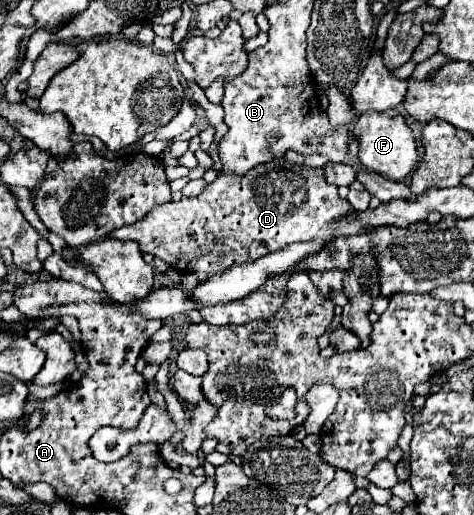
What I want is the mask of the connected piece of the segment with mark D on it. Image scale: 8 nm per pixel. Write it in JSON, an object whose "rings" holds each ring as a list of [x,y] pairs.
{"rings":[[[269,161],[253,167],[243,177],[231,177],[231,173],[219,173],[213,183],[199,197],[183,197],[179,203],[167,203],[151,209],[143,221],[137,221],[131,227],[117,229],[109,237],[119,241],[137,241],[141,253],[151,253],[153,257],[163,259],[173,269],[181,273],[195,273],[199,281],[215,273],[223,273],[229,265],[255,261],[267,253],[287,247],[291,241],[311,241],[319,231],[319,225],[343,219],[353,213],[353,207],[339,197],[337,187],[329,185],[323,177],[323,169],[311,169],[297,163]]]}

